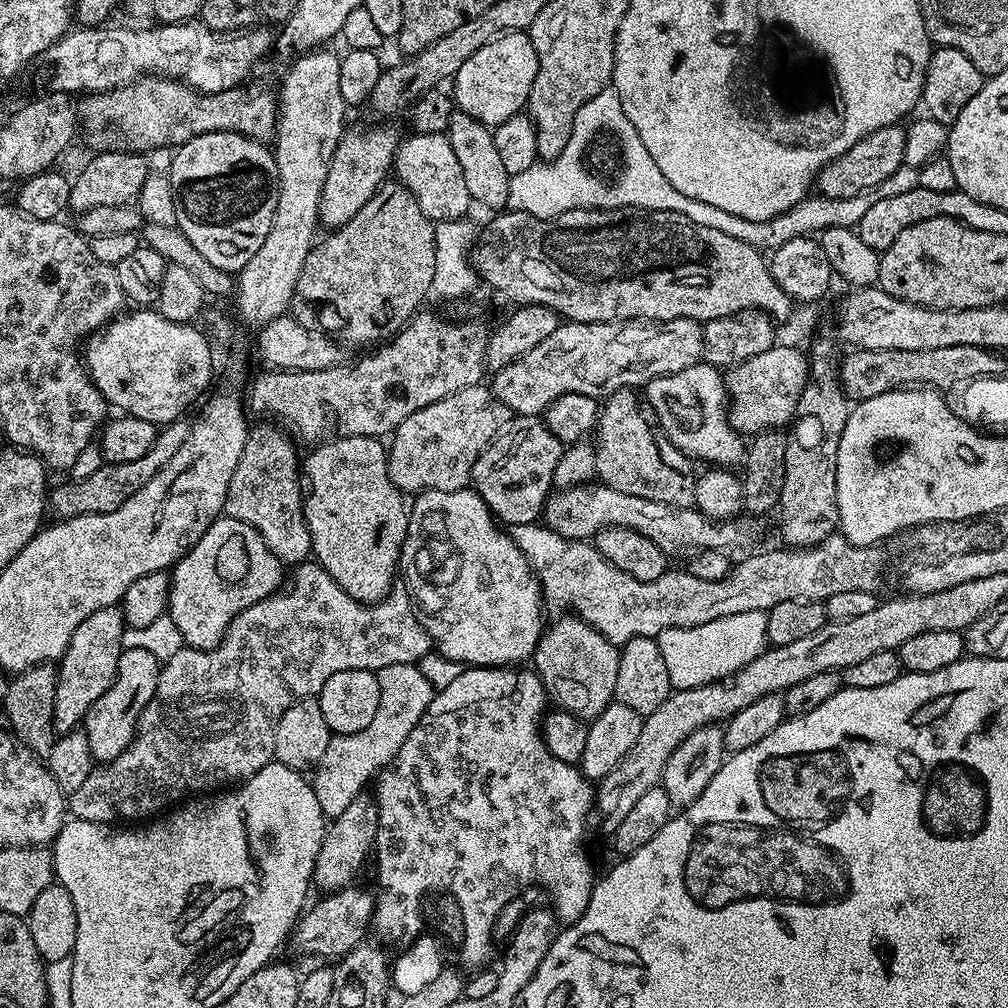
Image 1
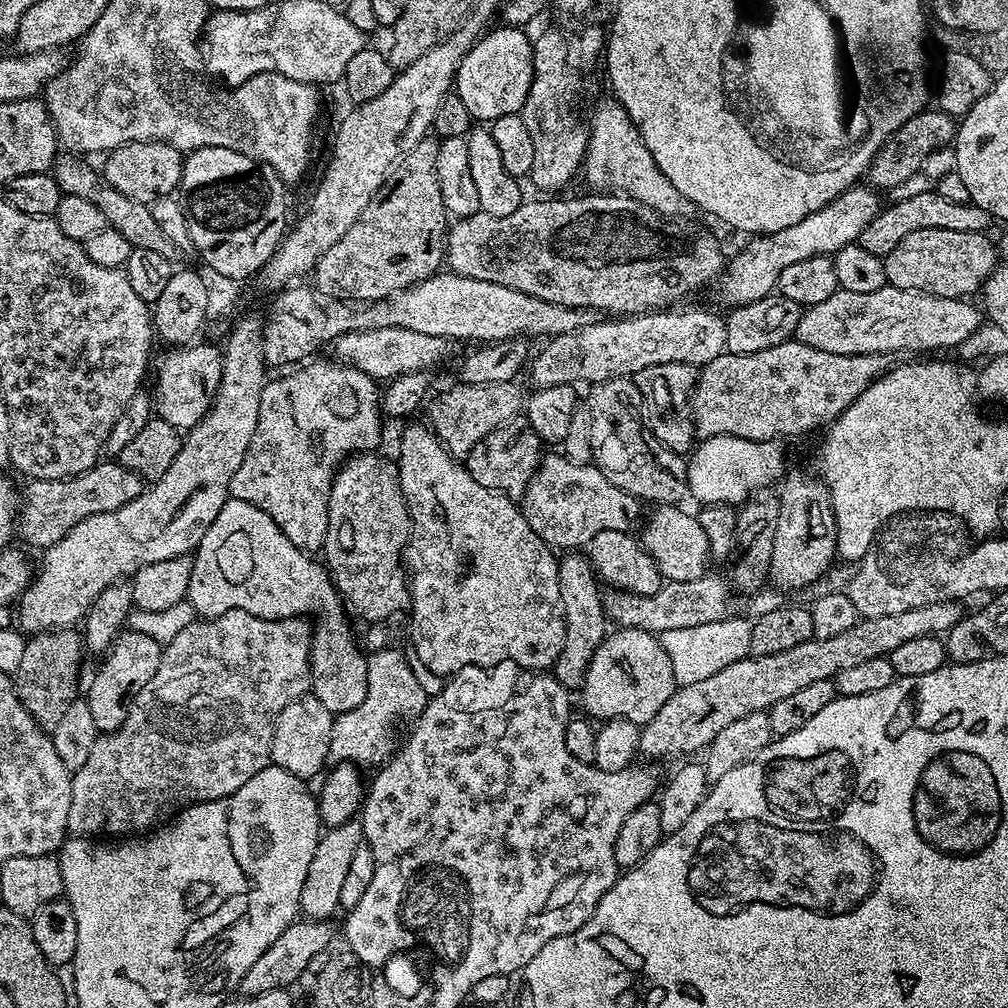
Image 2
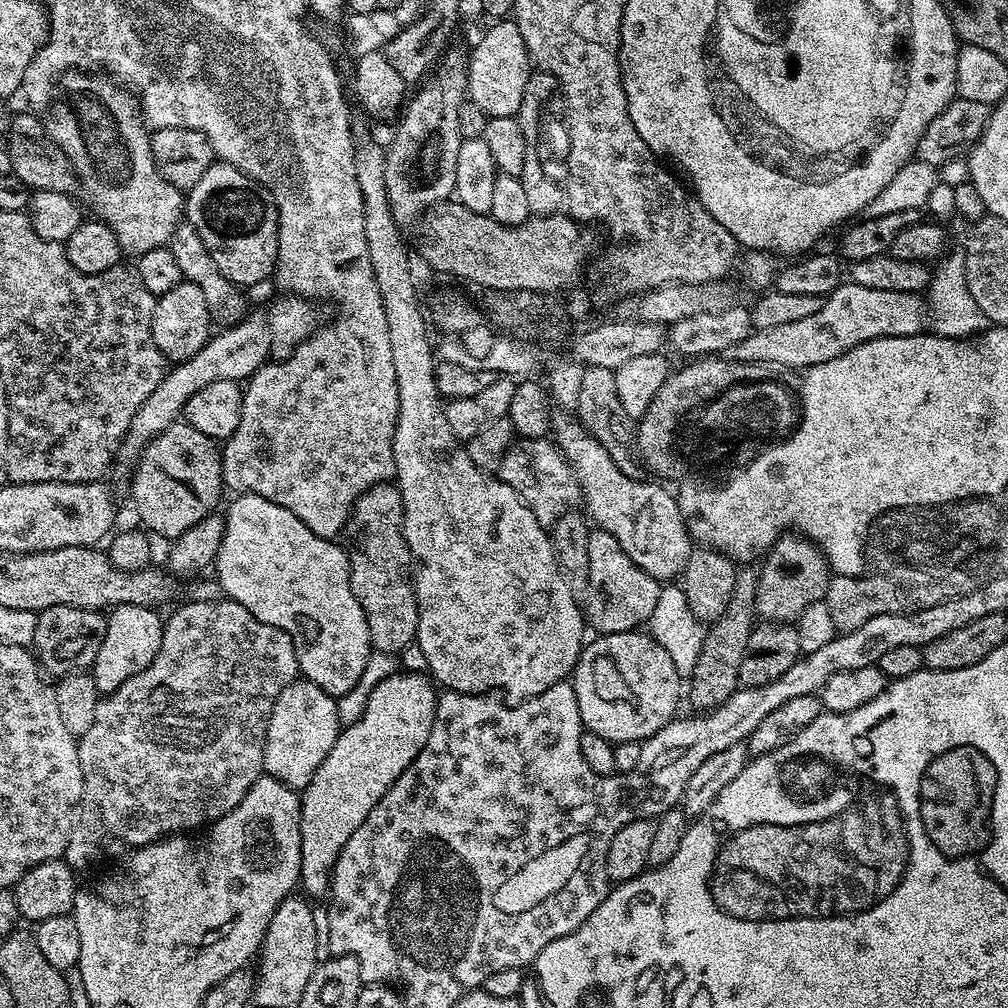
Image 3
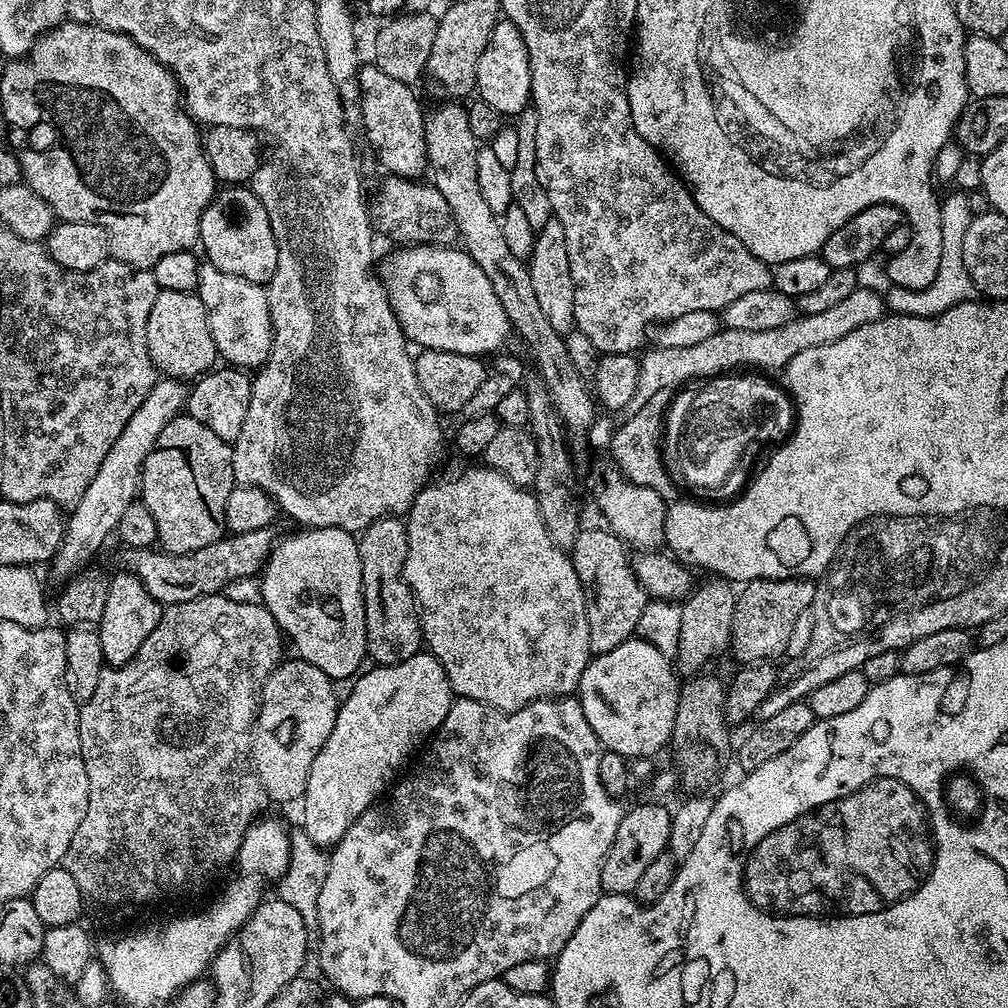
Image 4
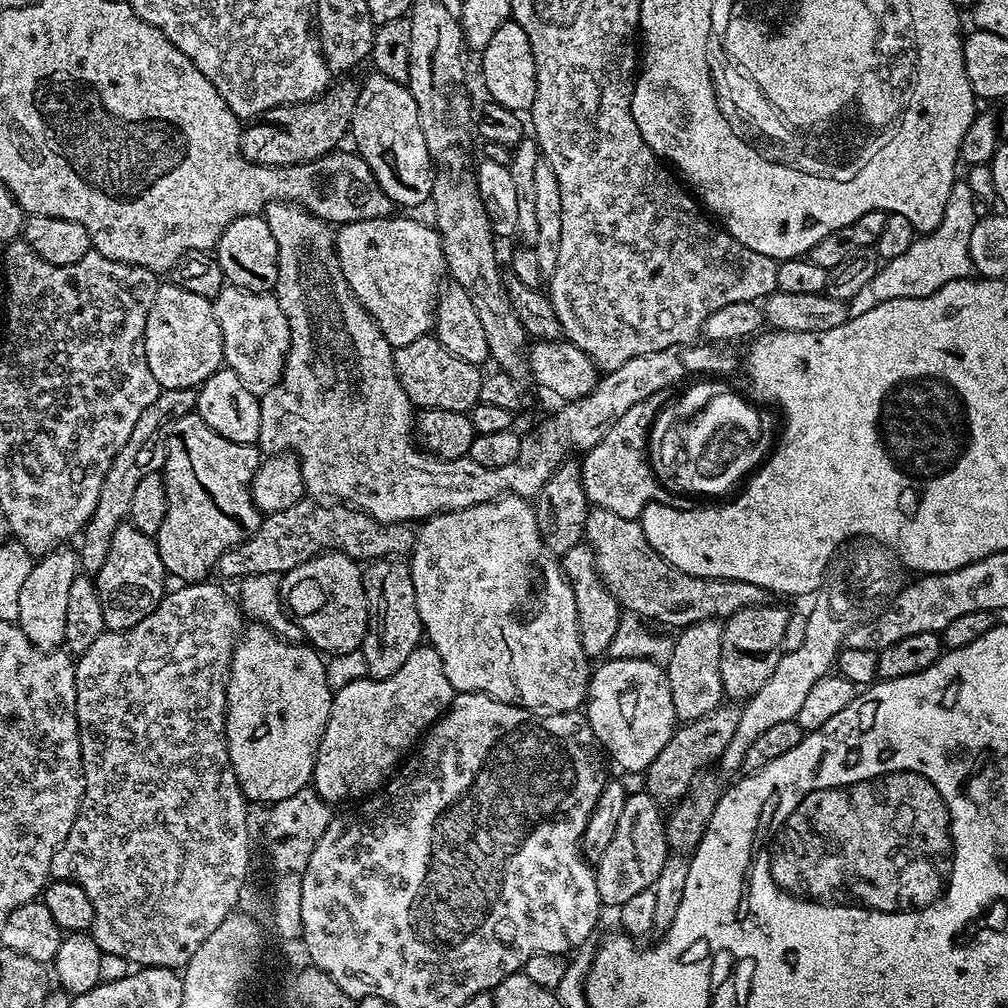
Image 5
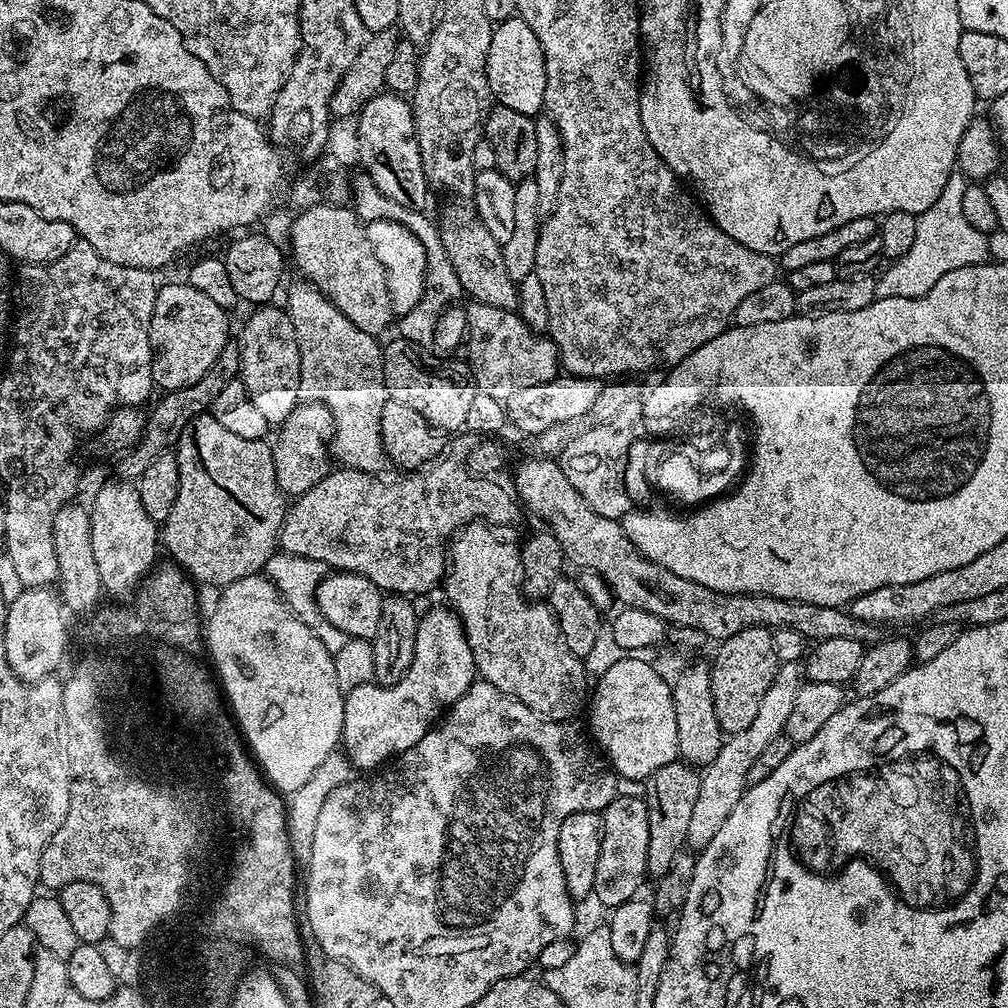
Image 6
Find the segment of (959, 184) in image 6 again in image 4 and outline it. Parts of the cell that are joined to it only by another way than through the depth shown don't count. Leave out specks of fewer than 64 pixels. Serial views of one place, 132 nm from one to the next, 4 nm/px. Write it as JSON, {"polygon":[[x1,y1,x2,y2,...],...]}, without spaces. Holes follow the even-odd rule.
{"polygon":[[952,190,948,197,940,200,942,222,942,262,938,265,938,275,930,286,922,290,906,290,889,287,886,292,886,308,889,313,898,316,941,316,946,310,958,306,962,302,973,299,977,295,974,282,962,262,962,241,966,238,966,230,970,230,973,214,967,195,960,190]]}

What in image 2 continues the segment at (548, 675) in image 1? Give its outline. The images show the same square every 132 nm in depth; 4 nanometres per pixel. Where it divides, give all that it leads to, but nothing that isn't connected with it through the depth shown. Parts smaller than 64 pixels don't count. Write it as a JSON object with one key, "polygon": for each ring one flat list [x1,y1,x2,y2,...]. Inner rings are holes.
{"polygon":[[572,550,559,557,558,594,560,595,560,608,564,612,566,638,562,642,562,654,558,654,554,665,554,675,558,682,562,682,564,688,575,690,583,685,584,672,590,666,590,658,594,658,598,646,604,641,606,635,602,588,598,583,592,561,587,555]]}

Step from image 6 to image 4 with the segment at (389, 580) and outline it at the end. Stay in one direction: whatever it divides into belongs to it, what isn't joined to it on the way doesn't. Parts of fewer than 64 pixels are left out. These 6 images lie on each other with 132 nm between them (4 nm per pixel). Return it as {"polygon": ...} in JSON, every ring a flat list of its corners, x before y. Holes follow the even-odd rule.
{"polygon":[[271,527,249,532,225,534,216,543,202,546,202,550,188,552,184,556,173,556,163,550,128,548,127,567,146,586,150,598,165,606,178,602,190,602,203,596,223,593,224,587,234,579,255,577,268,562,278,536]]}

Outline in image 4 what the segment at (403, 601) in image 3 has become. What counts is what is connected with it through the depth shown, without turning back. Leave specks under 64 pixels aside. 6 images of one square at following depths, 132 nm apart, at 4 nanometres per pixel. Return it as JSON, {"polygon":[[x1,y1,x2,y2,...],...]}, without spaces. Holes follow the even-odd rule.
{"polygon":[[383,516,359,533,358,543,362,562,367,659,376,666,406,662,406,658,421,651,422,629,416,598,404,577,408,549,405,521,395,516]]}

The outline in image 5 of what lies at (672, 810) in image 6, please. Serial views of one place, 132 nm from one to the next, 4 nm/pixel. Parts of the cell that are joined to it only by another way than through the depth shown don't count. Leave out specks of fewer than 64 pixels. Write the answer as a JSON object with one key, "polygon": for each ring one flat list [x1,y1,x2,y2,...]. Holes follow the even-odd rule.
{"polygon":[[722,702,710,714,698,720,689,720,681,723,672,733,670,742,662,746,662,754,654,758,654,762,648,767,646,779,646,791,653,796,661,806,675,805,688,792,688,787,693,784,701,772,711,769,719,761,734,730,738,727,741,705,736,702]]}

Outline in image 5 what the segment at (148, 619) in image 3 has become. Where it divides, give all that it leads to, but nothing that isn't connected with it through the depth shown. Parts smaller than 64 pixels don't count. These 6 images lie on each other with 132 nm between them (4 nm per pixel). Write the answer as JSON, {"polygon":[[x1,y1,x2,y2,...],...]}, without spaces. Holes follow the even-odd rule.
{"polygon":[[130,522,120,524,110,538,110,552,106,554,106,562,102,562,102,570,94,573,105,629,109,632,125,632,138,626,138,622,155,610,160,599,166,595,164,580,164,563,156,549,155,539,142,534,142,530]]}

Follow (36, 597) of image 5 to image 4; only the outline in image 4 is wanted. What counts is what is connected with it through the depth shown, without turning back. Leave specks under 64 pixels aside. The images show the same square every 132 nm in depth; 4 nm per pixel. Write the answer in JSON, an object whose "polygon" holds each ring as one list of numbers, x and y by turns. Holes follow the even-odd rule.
{"polygon":[[157,379,150,394,146,394,142,406,134,410,130,422,126,422,122,434,118,434,118,442,114,442,114,446,110,446,110,454,102,458,102,466,98,466,94,482,86,486,86,494,82,494,82,498,67,517,64,541,50,561,50,568,58,575,68,578,83,569,91,561,88,559,107,542,108,535,111,537,115,533,118,522,122,522,126,506,137,499,140,468,146,462,146,454,150,454,155,446,158,434,162,434,168,423,185,411,189,391,189,385,183,380]]}

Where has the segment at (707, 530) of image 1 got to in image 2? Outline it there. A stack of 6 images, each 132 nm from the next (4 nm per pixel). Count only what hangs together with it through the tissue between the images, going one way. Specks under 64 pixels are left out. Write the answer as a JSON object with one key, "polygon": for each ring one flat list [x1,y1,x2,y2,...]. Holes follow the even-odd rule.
{"polygon":[[563,454,545,455,524,487,522,511,526,522,549,546,556,550,580,550,602,530,632,532,641,519,641,501,618,490,595,464,574,466]]}

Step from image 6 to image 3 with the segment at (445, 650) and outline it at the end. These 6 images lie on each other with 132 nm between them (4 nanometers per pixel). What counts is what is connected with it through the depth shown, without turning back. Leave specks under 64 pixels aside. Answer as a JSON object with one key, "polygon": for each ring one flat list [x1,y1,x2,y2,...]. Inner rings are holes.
{"polygon":[[397,670,371,690,360,720,341,727,330,754,322,758,322,766,302,790,300,878,309,897,329,891,332,867,346,842,350,842,350,834,366,822,366,814,378,806,386,790,426,746,437,699,437,685,424,672]]}

